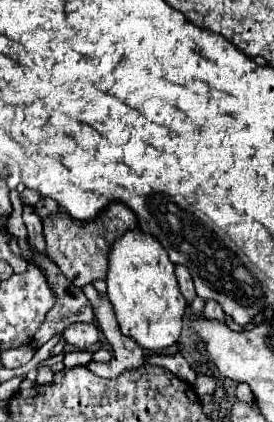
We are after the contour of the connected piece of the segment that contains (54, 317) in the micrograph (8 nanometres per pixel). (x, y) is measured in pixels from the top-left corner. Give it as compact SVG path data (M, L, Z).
M30 247L30 253L34 263L46 275L46 281L56 297L56 303L46 313L46 321L42 323L40 331L34 335L34 341L38 345L44 345L46 341L50 341L50 337L58 335L70 323L76 323L76 321L94 323L94 313L92 313L92 307L86 303L84 293L78 287L74 287L70 281L62 279L62 273L58 271L58 267L54 267L54 263L48 257L40 255L34 247Z

